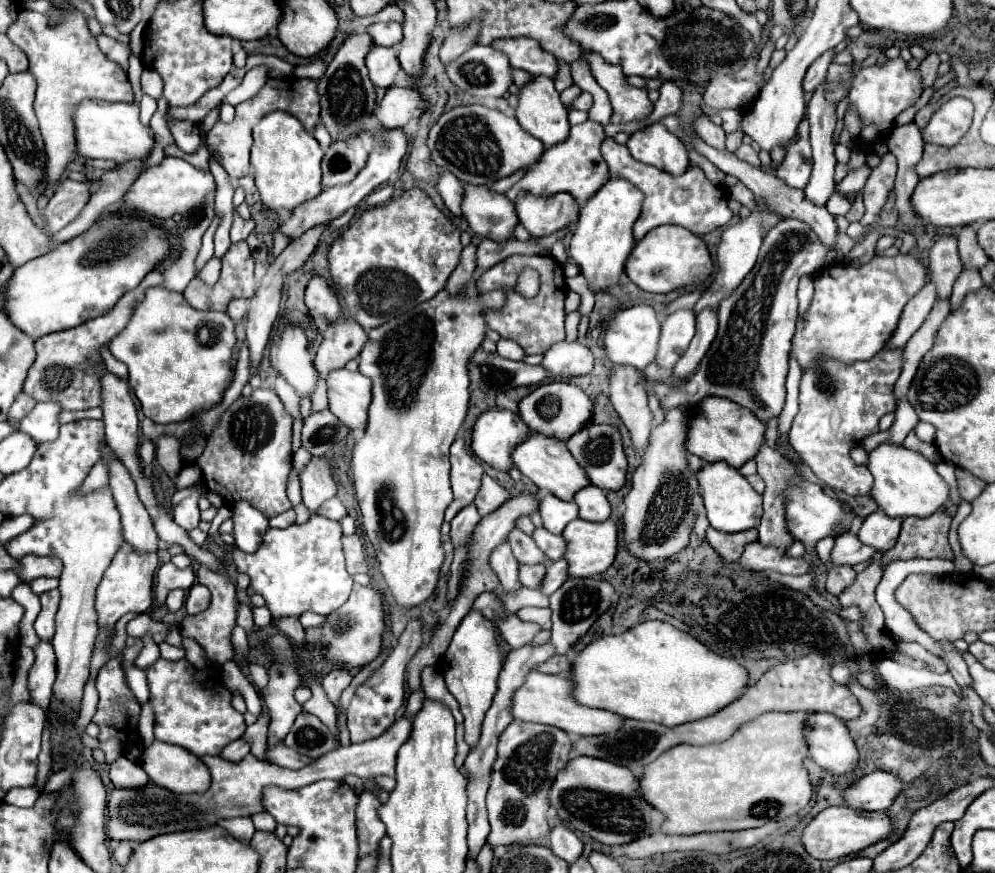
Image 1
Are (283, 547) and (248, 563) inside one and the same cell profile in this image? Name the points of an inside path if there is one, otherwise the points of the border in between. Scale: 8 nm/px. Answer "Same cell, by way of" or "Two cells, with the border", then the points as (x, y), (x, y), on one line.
Same cell, by way of (277, 563)

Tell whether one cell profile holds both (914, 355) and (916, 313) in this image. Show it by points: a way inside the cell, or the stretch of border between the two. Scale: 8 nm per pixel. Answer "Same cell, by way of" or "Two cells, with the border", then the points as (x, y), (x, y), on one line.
Two cells, with the border (904, 347), (926, 321), (938, 298)

